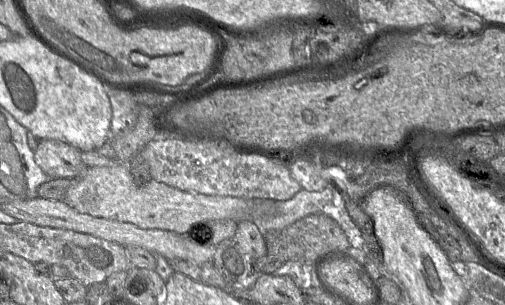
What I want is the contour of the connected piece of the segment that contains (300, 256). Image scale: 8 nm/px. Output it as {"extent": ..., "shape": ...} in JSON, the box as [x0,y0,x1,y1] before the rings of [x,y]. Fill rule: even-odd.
{"extent":[256,214,354,274],"shape":[[[324,214],[308,215],[282,230],[269,231],[264,237],[267,253],[264,257],[256,259],[257,267],[262,274],[273,274],[287,261],[296,261],[304,267],[310,267],[322,253],[329,251],[348,253],[354,238],[347,236],[336,221]]]}

